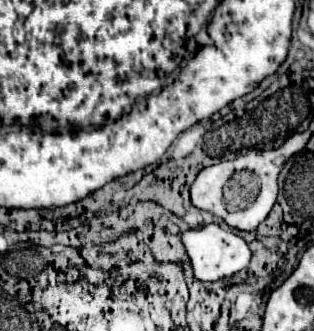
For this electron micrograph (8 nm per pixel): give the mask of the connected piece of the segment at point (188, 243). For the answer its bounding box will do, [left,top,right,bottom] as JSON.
[182,224,250,282]

